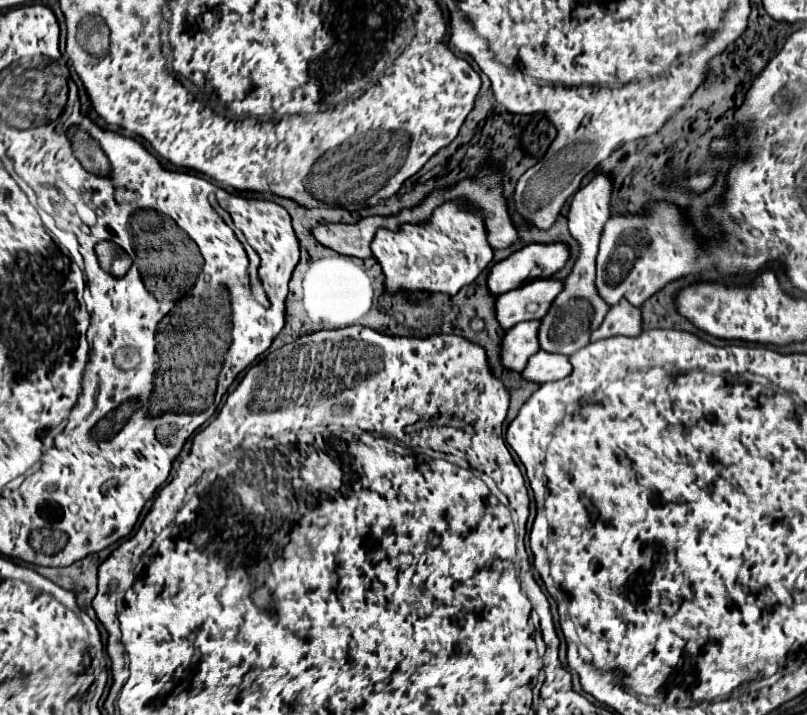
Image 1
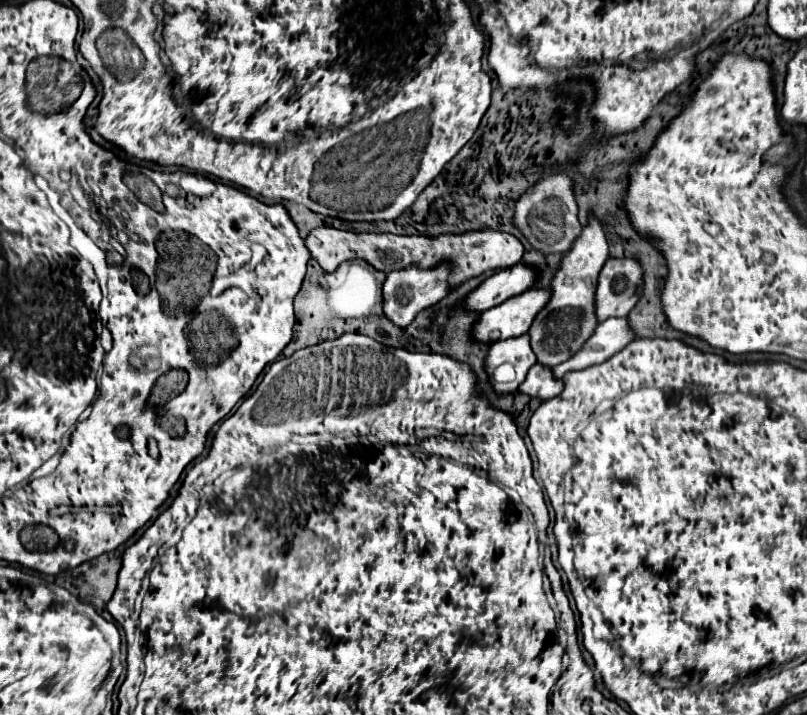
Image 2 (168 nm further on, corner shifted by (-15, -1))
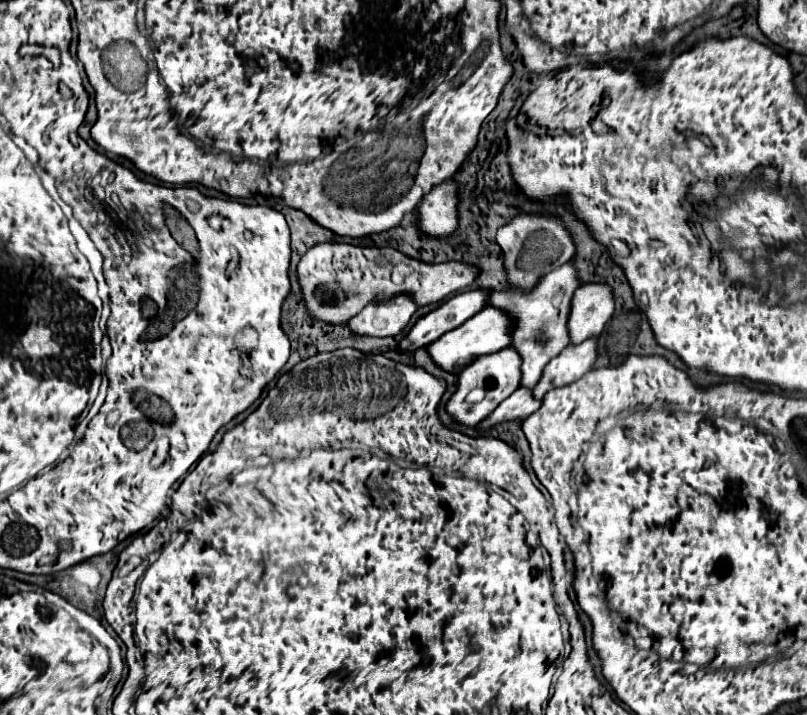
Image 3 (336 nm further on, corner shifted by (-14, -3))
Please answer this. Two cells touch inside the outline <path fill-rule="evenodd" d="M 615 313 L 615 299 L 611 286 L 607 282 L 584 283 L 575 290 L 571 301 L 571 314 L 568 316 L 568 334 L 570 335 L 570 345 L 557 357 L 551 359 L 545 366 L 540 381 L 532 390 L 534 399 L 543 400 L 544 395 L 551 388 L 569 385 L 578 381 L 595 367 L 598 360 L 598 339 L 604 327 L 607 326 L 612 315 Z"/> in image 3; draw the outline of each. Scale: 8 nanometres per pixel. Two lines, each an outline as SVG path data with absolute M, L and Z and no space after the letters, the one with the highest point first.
M607 282L584 283L575 290L568 316L570 344L578 344L592 336L600 336L615 313L615 299Z
M592 336L578 344L570 344L545 366L540 381L532 390L534 399L543 400L551 388L578 381L595 367L598 360L599 336Z

